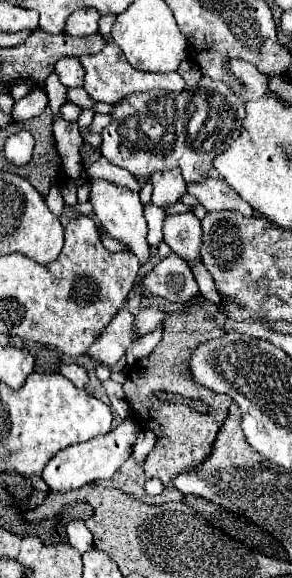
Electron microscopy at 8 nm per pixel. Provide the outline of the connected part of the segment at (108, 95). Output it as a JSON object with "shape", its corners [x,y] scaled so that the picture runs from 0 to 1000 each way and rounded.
{"shape":[[[380,71],[346,85],[346,92],[277,99],[271,106],[284,109],[284,116],[298,123],[284,154],[325,175],[353,175],[353,178],[387,182],[387,178],[401,178],[414,168],[428,168],[442,161],[476,161],[476,157],[510,157],[510,154],[565,154],[565,157],[627,157],[634,154],[634,140],[606,123],[558,130],[558,126],[497,126],[497,123],[476,123],[476,119],[449,116],[428,106],[414,85],[401,85],[401,78],[387,78]]]}

